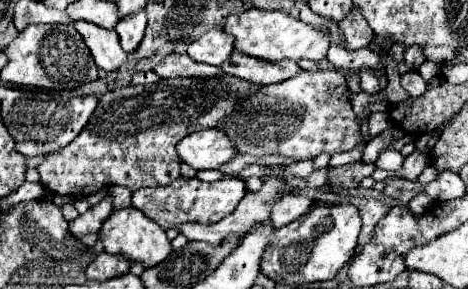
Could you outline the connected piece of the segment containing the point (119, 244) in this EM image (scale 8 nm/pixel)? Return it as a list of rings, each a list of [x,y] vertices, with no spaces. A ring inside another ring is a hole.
[[[133,206],[113,210],[111,216],[103,222],[99,234],[101,234],[101,240],[103,240],[105,252],[109,252],[109,254],[125,254],[131,262],[143,262],[145,268],[157,266],[171,252],[171,242],[167,240],[165,230],[159,224],[151,222],[143,212],[139,212]]]

